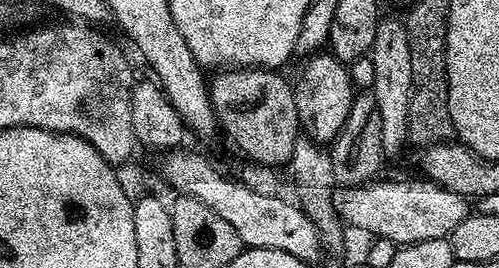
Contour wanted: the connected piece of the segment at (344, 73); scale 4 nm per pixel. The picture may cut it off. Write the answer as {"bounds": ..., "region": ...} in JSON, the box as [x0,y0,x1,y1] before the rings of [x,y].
{"bounds":[293,52,356,144],"region":[[[330,52],[312,54],[306,59],[299,79],[293,82],[297,116],[302,133],[313,142],[330,144],[334,142],[349,116],[356,91],[351,85],[347,66],[339,62]]]}

